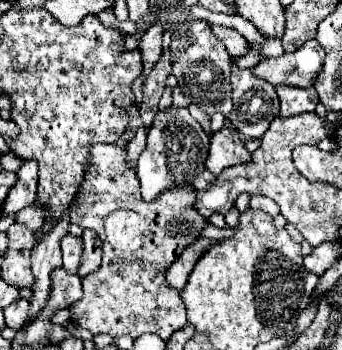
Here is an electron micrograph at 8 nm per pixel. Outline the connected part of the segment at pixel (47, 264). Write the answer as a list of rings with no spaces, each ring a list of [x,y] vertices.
[[[70,210],[58,224],[54,224],[54,232],[46,236],[46,240],[38,240],[32,252],[32,274],[34,274],[34,284],[32,284],[32,300],[30,300],[30,312],[26,324],[30,324],[44,308],[50,296],[50,286],[52,286],[52,272],[56,268],[62,268],[62,254],[58,252],[58,244],[62,236],[68,234]]]

